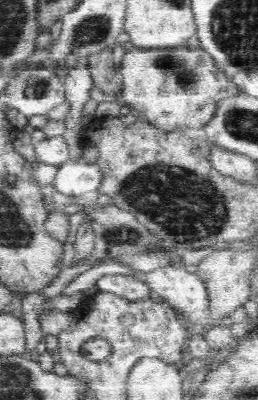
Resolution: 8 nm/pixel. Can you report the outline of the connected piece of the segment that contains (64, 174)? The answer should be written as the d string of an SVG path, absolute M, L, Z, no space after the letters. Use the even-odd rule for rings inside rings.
M82 156L59 166L53 183L58 192L73 198L95 190L99 186L99 178L99 168L95 163L86 163Z

